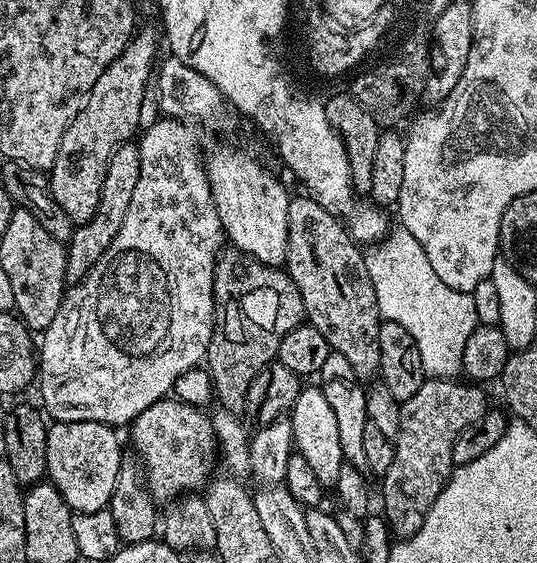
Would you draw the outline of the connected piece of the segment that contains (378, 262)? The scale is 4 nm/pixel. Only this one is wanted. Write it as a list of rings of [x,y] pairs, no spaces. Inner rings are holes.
[[[394,227],[370,252],[373,253],[365,256],[365,265],[375,286],[375,298],[382,317],[399,322],[399,326],[415,338],[415,346],[419,346],[419,362],[423,362],[426,377],[460,377],[463,346],[467,346],[467,338],[478,326],[472,295],[451,290],[447,282],[440,280],[439,274],[431,270],[423,246],[419,246],[405,228]]]

